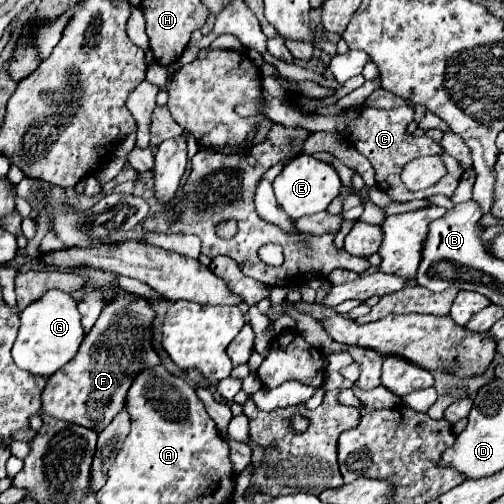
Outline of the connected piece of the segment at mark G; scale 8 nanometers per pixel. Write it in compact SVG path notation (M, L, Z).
M46 291L42 299L36 299L36 303L28 305L20 313L20 321L22 325L12 347L12 357L20 369L26 369L34 375L48 377L54 371L58 371L76 355L84 339L84 329L80 323L76 301L62 291Z

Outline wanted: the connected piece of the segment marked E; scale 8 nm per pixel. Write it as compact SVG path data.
M298 155L294 157L284 169L282 173L274 179L274 193L276 199L280 203L280 207L292 217L292 219L300 219L304 215L312 215L318 211L324 211L330 201L340 193L340 177L336 173L336 169L328 163L322 163L318 159L314 159L312 155Z

